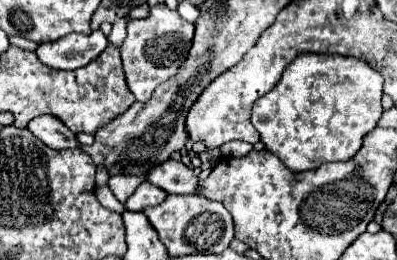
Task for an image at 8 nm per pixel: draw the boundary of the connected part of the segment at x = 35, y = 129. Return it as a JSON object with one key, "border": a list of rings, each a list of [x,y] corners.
{"border":[[[40,115],[34,117],[28,123],[28,129],[32,135],[36,135],[42,143],[46,143],[52,149],[68,149],[68,147],[80,147],[76,135],[56,117],[52,115]]]}

